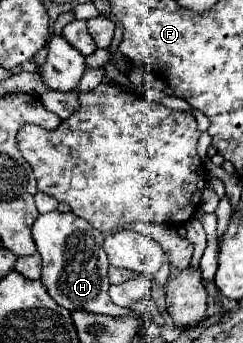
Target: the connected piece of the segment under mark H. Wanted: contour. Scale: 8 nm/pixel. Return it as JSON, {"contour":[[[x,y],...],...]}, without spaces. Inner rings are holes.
{"contour":[[[47,212],[39,214],[33,224],[33,240],[43,260],[41,282],[49,296],[67,310],[83,310],[107,316],[133,314],[131,308],[119,308],[111,302],[109,290],[109,260],[103,250],[103,234],[95,230],[87,220],[73,212]]]}

